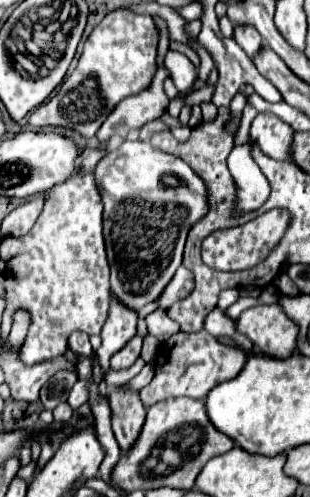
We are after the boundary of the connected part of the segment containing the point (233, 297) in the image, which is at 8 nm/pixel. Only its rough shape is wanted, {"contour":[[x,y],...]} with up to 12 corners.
{"contour":[[222,290],[218,308],[226,310],[238,300],[238,290]]}

